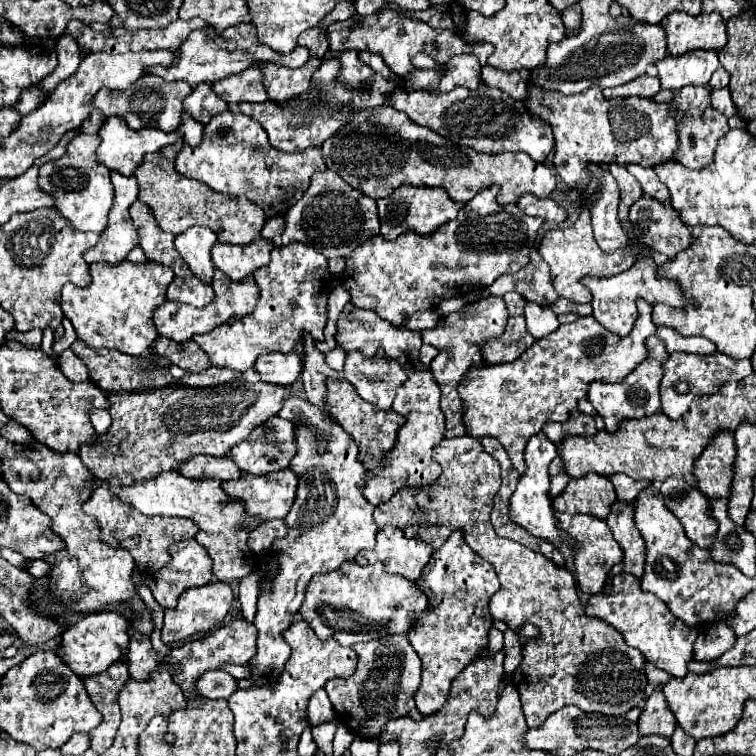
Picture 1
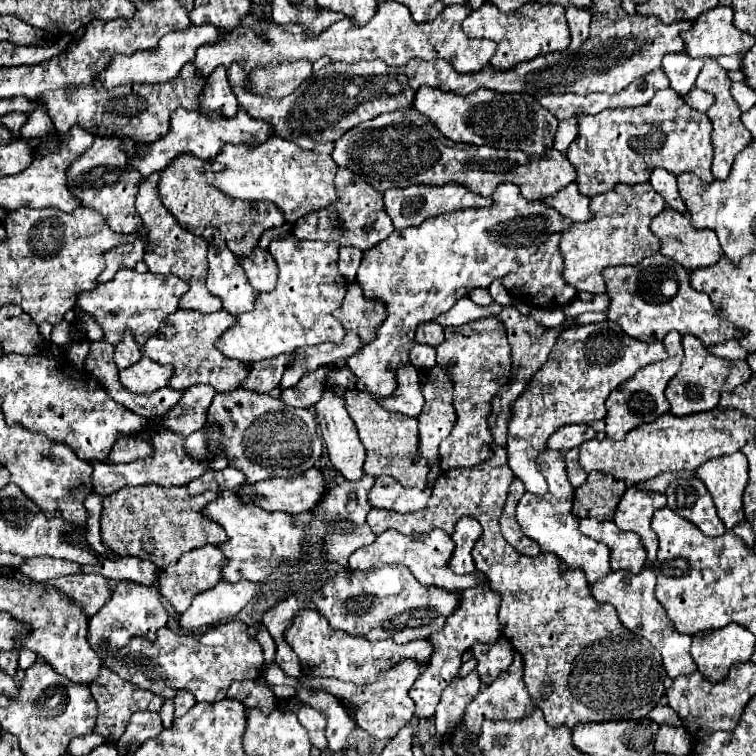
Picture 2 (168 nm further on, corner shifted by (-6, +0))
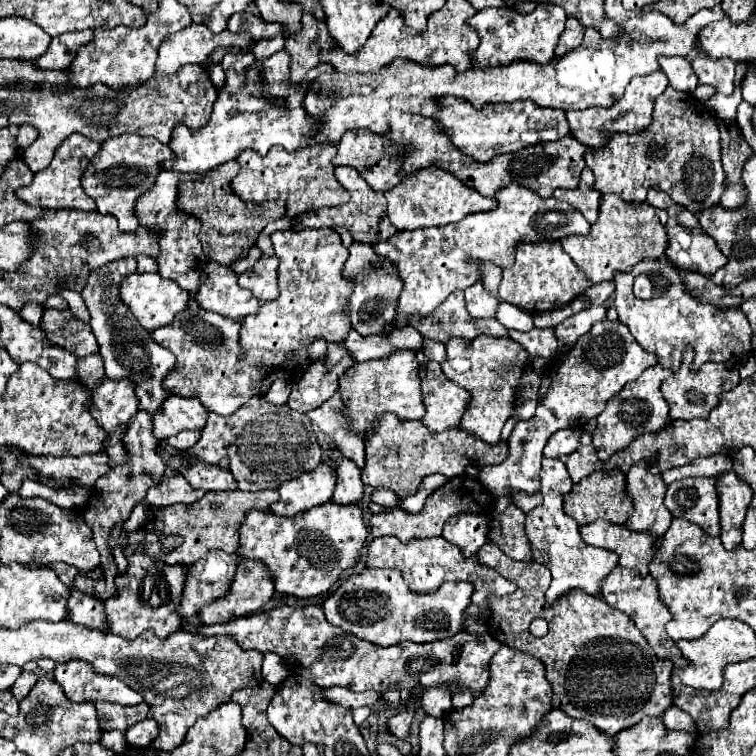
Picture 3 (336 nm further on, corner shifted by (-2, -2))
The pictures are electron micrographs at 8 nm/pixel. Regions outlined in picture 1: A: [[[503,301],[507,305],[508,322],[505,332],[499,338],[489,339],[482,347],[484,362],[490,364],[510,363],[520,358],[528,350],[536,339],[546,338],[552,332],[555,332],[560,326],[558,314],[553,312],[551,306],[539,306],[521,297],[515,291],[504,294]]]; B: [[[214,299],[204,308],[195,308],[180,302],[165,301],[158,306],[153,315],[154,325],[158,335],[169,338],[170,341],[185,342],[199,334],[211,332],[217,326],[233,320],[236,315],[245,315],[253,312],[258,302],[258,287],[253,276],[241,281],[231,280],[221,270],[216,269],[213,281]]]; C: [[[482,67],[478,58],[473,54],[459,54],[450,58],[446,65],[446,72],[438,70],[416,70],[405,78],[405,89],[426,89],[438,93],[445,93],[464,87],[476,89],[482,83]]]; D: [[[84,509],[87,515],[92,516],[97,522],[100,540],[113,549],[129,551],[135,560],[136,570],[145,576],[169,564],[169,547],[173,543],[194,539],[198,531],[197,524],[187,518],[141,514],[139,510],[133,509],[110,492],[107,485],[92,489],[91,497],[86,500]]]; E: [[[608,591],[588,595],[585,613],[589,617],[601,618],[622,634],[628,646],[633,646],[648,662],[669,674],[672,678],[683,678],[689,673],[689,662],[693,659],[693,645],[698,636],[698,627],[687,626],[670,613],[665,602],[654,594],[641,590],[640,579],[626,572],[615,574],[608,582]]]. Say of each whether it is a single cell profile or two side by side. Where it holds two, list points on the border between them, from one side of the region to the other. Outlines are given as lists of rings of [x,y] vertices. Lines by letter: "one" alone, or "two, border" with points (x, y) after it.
A: two, border (526, 302), (523, 306), (525, 327), (535, 339)
B: one
C: one
D: one
E: one

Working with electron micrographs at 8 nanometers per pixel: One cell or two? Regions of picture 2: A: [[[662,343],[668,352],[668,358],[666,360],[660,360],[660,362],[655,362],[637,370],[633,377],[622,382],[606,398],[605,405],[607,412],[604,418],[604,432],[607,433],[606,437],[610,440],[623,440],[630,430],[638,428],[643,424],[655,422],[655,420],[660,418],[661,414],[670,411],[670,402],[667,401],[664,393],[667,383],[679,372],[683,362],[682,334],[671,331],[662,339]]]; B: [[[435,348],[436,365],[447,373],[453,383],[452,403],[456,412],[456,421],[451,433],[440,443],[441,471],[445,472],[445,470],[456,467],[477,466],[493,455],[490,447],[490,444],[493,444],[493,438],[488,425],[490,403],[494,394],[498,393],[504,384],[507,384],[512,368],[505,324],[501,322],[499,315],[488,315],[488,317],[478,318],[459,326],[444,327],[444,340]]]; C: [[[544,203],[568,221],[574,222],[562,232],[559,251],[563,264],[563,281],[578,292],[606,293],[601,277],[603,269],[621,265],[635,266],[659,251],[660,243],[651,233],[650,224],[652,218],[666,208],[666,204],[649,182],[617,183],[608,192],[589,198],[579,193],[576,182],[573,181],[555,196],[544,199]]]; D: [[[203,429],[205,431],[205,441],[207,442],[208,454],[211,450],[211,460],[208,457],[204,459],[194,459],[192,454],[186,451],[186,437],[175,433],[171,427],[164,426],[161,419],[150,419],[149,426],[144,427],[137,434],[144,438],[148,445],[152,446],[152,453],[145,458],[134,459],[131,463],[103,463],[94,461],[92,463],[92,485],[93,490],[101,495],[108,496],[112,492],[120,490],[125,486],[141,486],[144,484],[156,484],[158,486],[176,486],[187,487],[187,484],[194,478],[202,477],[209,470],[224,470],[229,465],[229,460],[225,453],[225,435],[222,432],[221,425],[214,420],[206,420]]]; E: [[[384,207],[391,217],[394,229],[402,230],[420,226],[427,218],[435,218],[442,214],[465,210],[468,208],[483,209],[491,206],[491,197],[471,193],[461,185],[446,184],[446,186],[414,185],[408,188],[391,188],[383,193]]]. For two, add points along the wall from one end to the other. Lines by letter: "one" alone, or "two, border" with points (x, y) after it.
A: one
B: one
C: two, border (590, 198), (589, 210), (591, 216), (585, 221), (574, 223)
D: one
E: one

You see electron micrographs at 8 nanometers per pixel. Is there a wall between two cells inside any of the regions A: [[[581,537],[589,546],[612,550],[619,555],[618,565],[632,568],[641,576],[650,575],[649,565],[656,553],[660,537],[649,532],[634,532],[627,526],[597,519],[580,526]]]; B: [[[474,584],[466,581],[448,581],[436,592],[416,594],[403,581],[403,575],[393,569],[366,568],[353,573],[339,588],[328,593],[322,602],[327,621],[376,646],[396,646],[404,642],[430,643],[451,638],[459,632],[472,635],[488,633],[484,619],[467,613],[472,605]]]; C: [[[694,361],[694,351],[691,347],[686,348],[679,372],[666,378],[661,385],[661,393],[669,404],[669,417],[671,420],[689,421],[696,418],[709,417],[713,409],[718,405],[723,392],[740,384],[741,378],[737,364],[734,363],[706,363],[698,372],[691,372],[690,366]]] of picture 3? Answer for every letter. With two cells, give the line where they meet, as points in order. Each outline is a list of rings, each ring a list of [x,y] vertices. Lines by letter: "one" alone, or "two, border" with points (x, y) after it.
A: one
B: one
C: one

